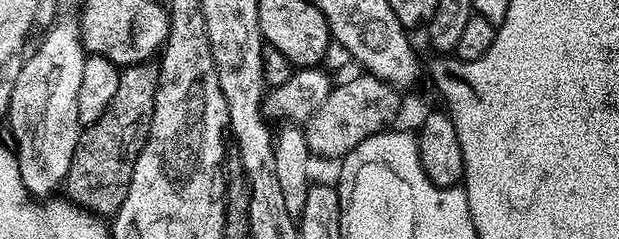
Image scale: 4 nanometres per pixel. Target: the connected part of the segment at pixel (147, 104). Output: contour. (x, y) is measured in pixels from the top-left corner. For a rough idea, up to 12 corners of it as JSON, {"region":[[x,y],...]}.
{"region":[[123,68],[81,130],[67,198],[96,217],[126,201],[159,80]]}

